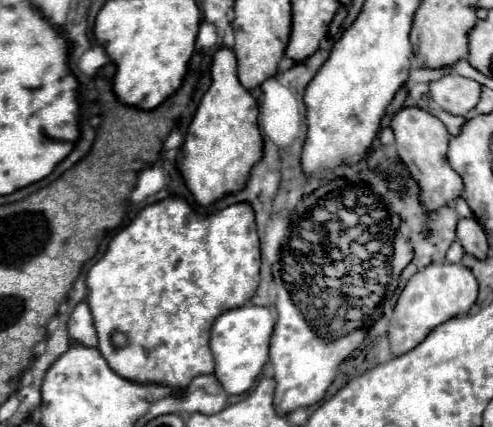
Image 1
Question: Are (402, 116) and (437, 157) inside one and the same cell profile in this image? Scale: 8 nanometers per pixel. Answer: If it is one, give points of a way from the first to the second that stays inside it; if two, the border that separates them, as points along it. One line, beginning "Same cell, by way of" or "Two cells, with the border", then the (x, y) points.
Same cell, by way of (435, 157)

